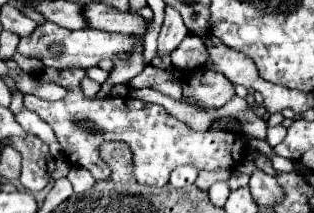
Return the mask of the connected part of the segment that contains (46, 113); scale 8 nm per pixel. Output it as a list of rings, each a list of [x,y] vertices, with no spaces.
[[[84,68],[63,69],[57,84],[69,88],[69,96],[65,100],[45,102],[33,94],[25,94],[25,106],[53,128],[67,160],[73,166],[87,168],[95,180],[105,180],[111,174],[97,154],[103,140],[127,142],[133,150],[135,178],[139,184],[149,184],[149,186],[169,184],[169,174],[179,164],[197,164],[203,170],[219,170],[219,168],[227,170],[243,162],[247,154],[247,142],[241,132],[231,132],[231,130],[199,132],[169,116],[165,108],[159,104],[139,102],[129,97],[109,96],[103,100],[85,98],[79,88],[79,82],[85,77]]]

